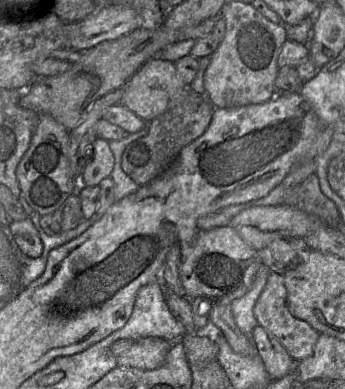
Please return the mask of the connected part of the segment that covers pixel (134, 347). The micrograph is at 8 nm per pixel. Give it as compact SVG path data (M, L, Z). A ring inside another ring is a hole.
M158 337L134 340L132 345L117 357L117 367L157 369L163 365L170 347L171 342Z

